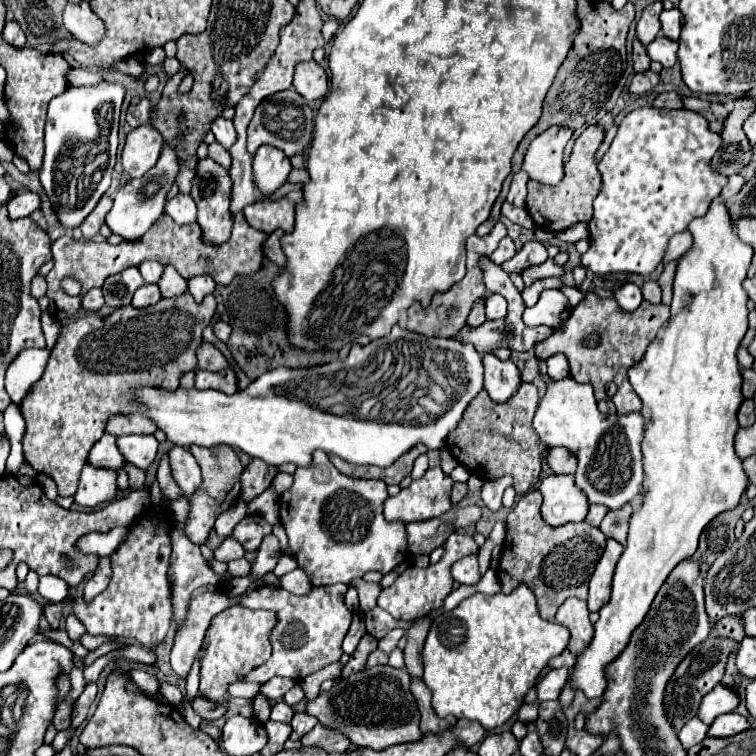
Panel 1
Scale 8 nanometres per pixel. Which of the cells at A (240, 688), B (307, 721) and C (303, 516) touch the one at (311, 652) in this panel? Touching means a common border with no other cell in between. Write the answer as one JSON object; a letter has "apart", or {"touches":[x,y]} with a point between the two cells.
{"A":{"touches":[253,682]},"B":"apart","C":{"touches":[330,584]}}

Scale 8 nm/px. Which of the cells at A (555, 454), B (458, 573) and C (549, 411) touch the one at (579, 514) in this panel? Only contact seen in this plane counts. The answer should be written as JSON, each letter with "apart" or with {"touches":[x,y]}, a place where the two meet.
{"A":{"touches":[560,474]},"B":"apart","C":{"touches":[580,490]}}

